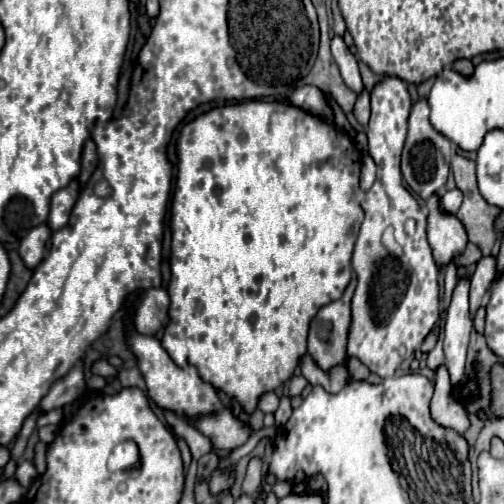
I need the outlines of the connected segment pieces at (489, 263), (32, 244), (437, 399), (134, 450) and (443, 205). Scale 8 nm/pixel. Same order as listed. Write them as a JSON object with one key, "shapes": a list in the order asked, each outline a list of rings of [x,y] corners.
{"shapes":[[[[482,258],[476,264],[476,270],[470,278],[470,314],[474,316],[476,310],[482,306],[482,298],[488,292],[488,286],[496,274],[496,260],[494,258]]],[[[40,224],[40,226],[36,226],[36,230],[30,230],[28,236],[22,240],[18,252],[30,270],[34,270],[40,264],[40,260],[44,256],[44,244],[48,238],[50,238],[48,226]]],[[[440,366],[436,372],[436,388],[430,402],[430,416],[438,426],[452,428],[458,434],[464,434],[470,422],[468,422],[464,406],[454,400],[454,394],[452,394],[454,390],[456,388],[450,384],[446,366]]],[[[124,440],[116,444],[108,460],[108,470],[118,472],[118,470],[138,470],[138,468],[140,468],[140,452],[136,442]]],[[[446,190],[446,192],[440,192],[440,210],[446,212],[446,214],[456,214],[458,208],[462,204],[462,198],[460,198],[460,190]]]]}

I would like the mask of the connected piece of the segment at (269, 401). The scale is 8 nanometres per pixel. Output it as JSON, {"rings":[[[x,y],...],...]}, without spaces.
{"rings":[[[264,392],[262,396],[260,396],[260,400],[258,400],[258,410],[262,410],[264,414],[266,412],[276,412],[276,408],[278,408],[278,396],[274,394],[274,392]]]}

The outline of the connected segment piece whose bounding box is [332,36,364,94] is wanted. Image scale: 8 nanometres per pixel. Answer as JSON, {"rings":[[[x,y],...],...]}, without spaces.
{"rings":[[[334,36],[332,38],[332,56],[340,68],[340,74],[344,78],[344,84],[354,90],[356,94],[362,92],[364,84],[362,84],[362,78],[360,78],[360,72],[358,72],[358,60],[354,54],[350,54],[348,46],[344,44],[344,40],[340,36]]]}

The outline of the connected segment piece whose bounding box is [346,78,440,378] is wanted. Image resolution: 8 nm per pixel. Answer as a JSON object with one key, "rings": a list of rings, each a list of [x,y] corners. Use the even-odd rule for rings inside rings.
{"rings":[[[386,78],[384,82],[380,82],[372,90],[370,100],[372,100],[372,116],[370,116],[370,126],[368,126],[366,134],[368,134],[368,152],[374,158],[374,162],[378,164],[378,178],[362,200],[364,222],[360,226],[360,234],[358,234],[354,254],[352,254],[352,270],[356,274],[358,284],[356,284],[356,292],[352,296],[352,322],[350,322],[350,330],[348,330],[346,356],[358,358],[360,362],[364,362],[370,368],[370,372],[378,374],[380,378],[390,378],[390,376],[394,376],[394,372],[402,364],[402,360],[406,360],[422,344],[422,340],[428,336],[428,332],[438,322],[438,316],[440,316],[438,266],[432,258],[432,250],[430,250],[430,244],[426,238],[428,216],[420,208],[418,200],[406,190],[406,186],[402,184],[402,174],[400,174],[400,154],[402,154],[402,146],[406,140],[408,114],[412,108],[410,94],[400,78]],[[406,220],[416,222],[416,232],[412,236],[408,236],[404,232]],[[388,226],[392,226],[396,230],[396,240],[402,246],[402,254],[398,256],[400,266],[396,266],[396,268],[390,266],[390,254],[386,252],[386,248],[382,244],[382,234]]]}

